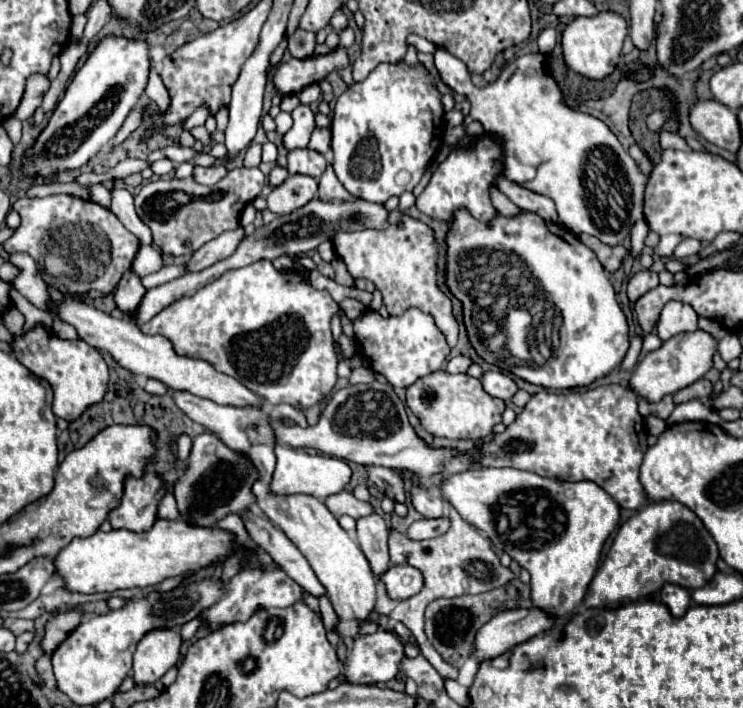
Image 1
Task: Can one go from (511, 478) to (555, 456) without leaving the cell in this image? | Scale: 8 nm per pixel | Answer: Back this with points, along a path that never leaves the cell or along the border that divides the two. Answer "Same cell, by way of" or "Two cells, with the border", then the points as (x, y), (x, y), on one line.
Two cells, with the border (480, 466), (517, 468), (518, 470), (535, 472), (546, 478), (560, 479), (561, 481), (568, 482), (587, 480), (595, 482), (600, 488)

